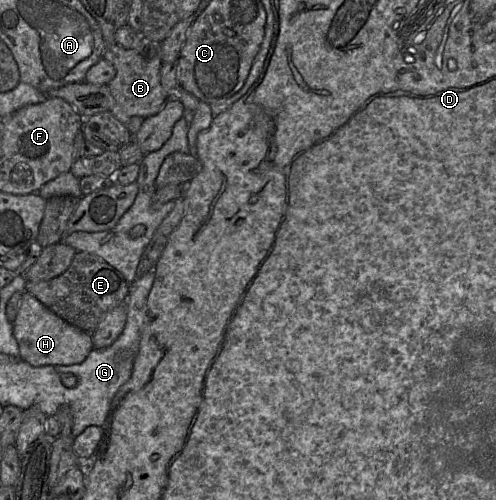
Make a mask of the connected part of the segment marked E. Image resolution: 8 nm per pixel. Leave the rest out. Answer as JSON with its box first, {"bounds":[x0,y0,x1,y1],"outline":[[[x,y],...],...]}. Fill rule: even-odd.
{"bounds":[25,252,129,334],"outline":[[[77,252],[65,272],[46,281],[26,281],[25,291],[68,324],[92,334],[105,313],[125,304],[129,284],[118,270],[101,257]]]}

